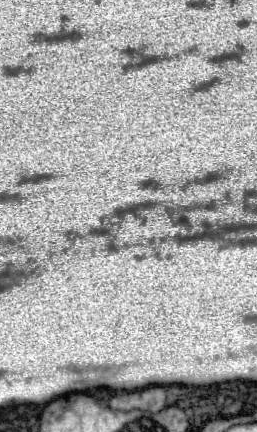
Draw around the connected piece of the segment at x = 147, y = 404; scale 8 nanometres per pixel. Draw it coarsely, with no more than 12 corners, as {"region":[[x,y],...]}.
{"region":[[164,387],[118,393],[110,407],[156,413],[166,407]]}

